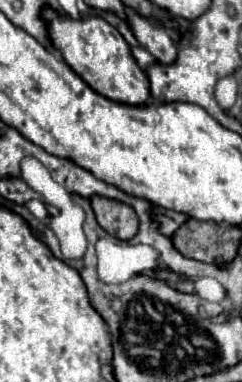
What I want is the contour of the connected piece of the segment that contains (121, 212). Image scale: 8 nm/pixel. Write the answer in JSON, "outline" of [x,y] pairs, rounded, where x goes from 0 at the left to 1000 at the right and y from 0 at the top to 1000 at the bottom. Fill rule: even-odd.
{"outline":[[[376,516],[376,542],[393,552],[401,584],[442,615],[500,631],[533,631],[550,615],[566,615],[574,573],[533,537],[434,516]]]}

